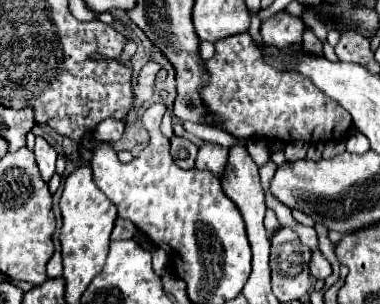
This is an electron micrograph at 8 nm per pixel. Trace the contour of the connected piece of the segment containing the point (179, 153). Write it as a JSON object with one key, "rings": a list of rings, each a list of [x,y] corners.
{"rings":[[[174,135],[174,137],[170,139],[170,143],[172,143],[170,155],[172,155],[174,163],[176,163],[178,167],[182,167],[182,169],[192,169],[192,167],[194,167],[194,161],[196,161],[198,147],[196,147],[192,141],[188,141],[188,139],[184,139],[184,137],[178,137],[178,135]]]}

